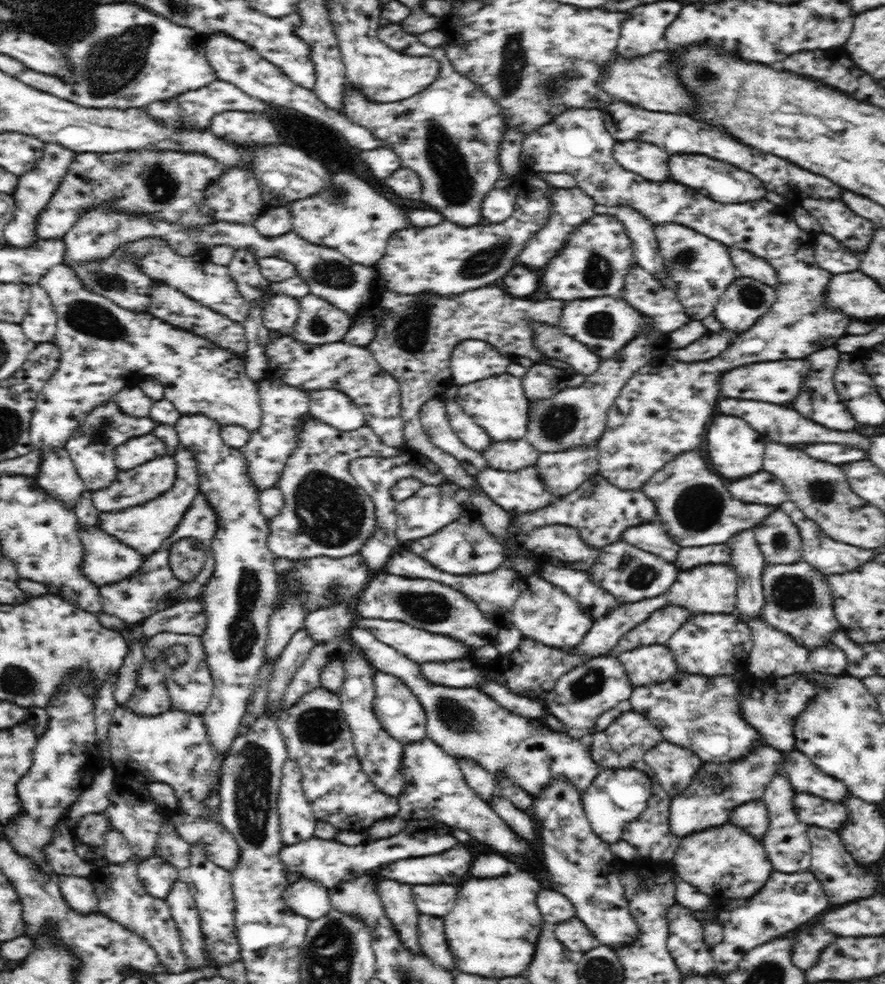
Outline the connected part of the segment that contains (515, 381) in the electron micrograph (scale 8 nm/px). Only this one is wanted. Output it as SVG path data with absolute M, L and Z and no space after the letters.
M509 373L498 374L458 386L456 400L463 407L463 411L475 419L476 425L480 426L492 440L508 442L508 440L525 438L529 400L526 398L520 377Z

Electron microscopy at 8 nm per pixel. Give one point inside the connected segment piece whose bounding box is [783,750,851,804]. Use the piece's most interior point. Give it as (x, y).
(805, 777)

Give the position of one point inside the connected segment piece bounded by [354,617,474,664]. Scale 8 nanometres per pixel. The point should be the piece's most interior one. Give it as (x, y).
(421, 646)

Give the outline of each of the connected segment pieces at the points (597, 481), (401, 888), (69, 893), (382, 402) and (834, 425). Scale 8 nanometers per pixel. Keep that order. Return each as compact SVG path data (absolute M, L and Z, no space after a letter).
M596 472L578 486L574 492L570 492L562 499L557 499L547 507L539 508L532 513L515 515L513 523L510 522L509 524L509 538L512 539L515 550L518 550L518 552L521 550L527 557L530 573L537 573L542 570L542 560L540 561L524 545L524 538L534 528L554 524L571 526L578 531L578 534L588 546L601 549L603 546L620 541L627 528L658 522L659 516L654 501L647 498L641 489L620 490Z
M382 880L378 894L384 906L386 917L397 930L403 945L414 954L423 954L418 943L418 910L412 902L410 886L400 882Z
M57 875L56 881L64 900L72 911L82 915L98 913L95 885L88 877Z
M287 335L274 337L266 347L268 370L266 378L280 379L302 390L324 390L336 388L348 395L364 413L365 426L370 427L386 446L400 448L406 443L404 419L400 406L398 381L380 367L366 347L338 341L319 345L308 345Z
M826 348L826 350L820 350L816 354L812 354L808 360L812 364L812 372L810 376L806 378L806 384L800 392L800 396L794 400L794 410L798 410L802 416L826 426L826 428L832 428L832 430L840 430L840 432L854 432L858 428L856 420L852 418L852 414L848 412L848 408L842 404L842 400L838 398L836 390L834 390L834 382L832 382L832 376L834 376L834 370L838 366L838 354L840 352L836 348Z

